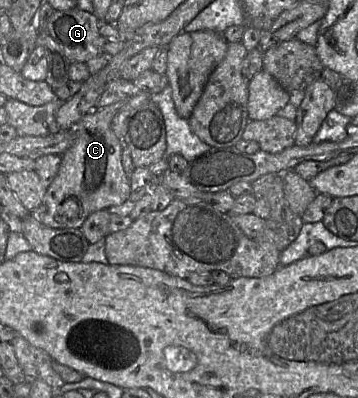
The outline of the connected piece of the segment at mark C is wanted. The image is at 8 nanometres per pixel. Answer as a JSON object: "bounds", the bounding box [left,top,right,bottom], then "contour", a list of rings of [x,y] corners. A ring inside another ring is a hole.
{"bounds":[30,101,131,229],"contour":[[[121,101],[96,108],[75,125],[75,140],[62,154],[57,175],[46,189],[41,205],[30,212],[39,222],[54,229],[80,228],[90,214],[121,205],[128,199],[131,189],[130,180],[122,167],[123,141],[111,129],[113,118],[128,103]],[[69,197],[78,201],[79,214],[75,219],[67,219],[63,215],[63,204]]]}

